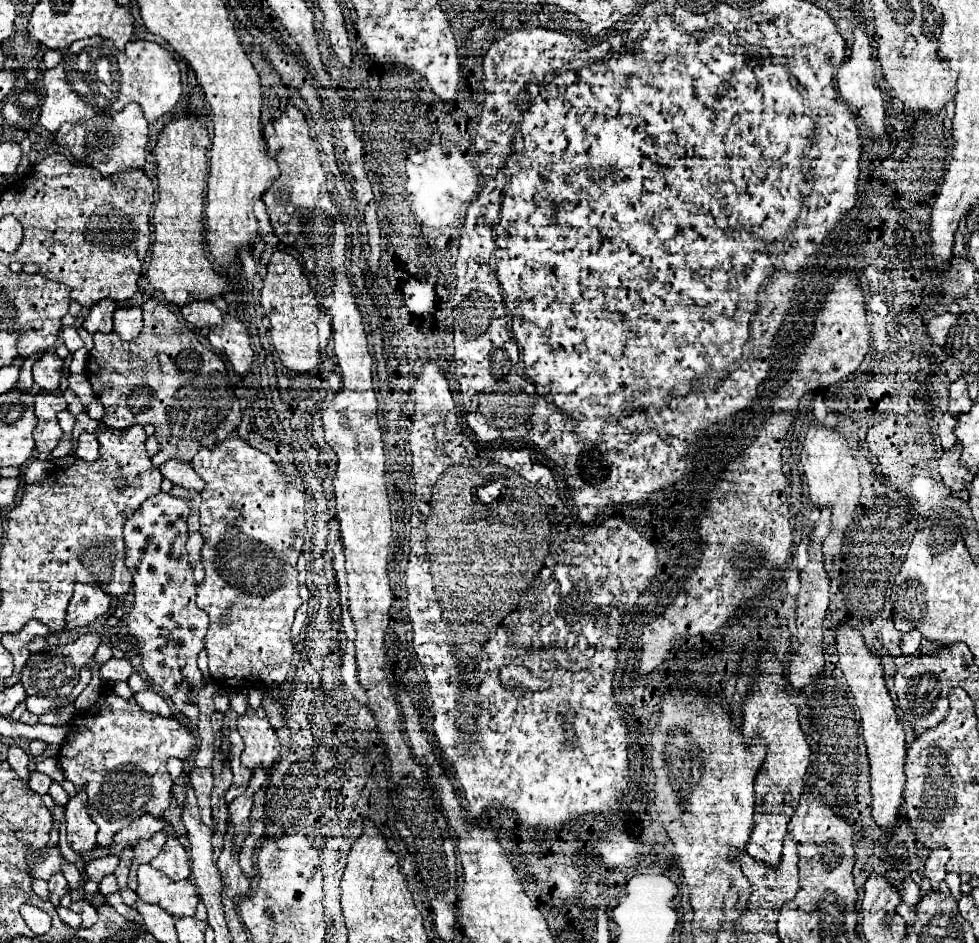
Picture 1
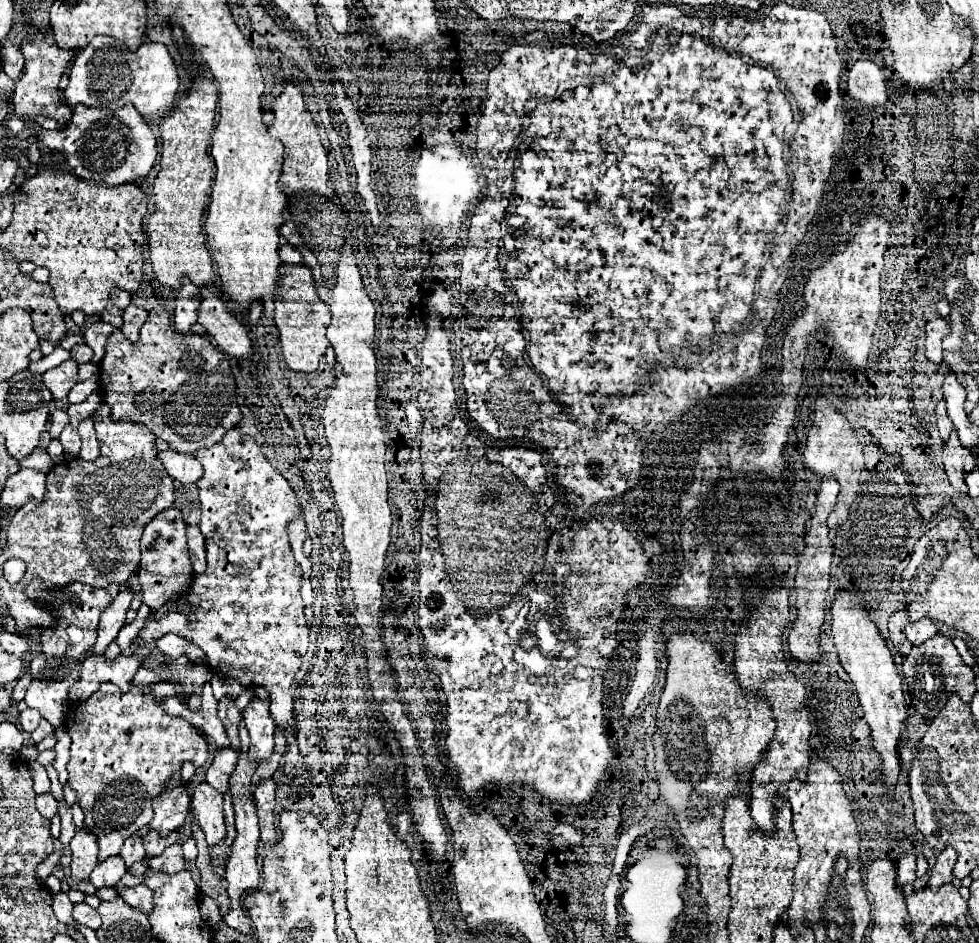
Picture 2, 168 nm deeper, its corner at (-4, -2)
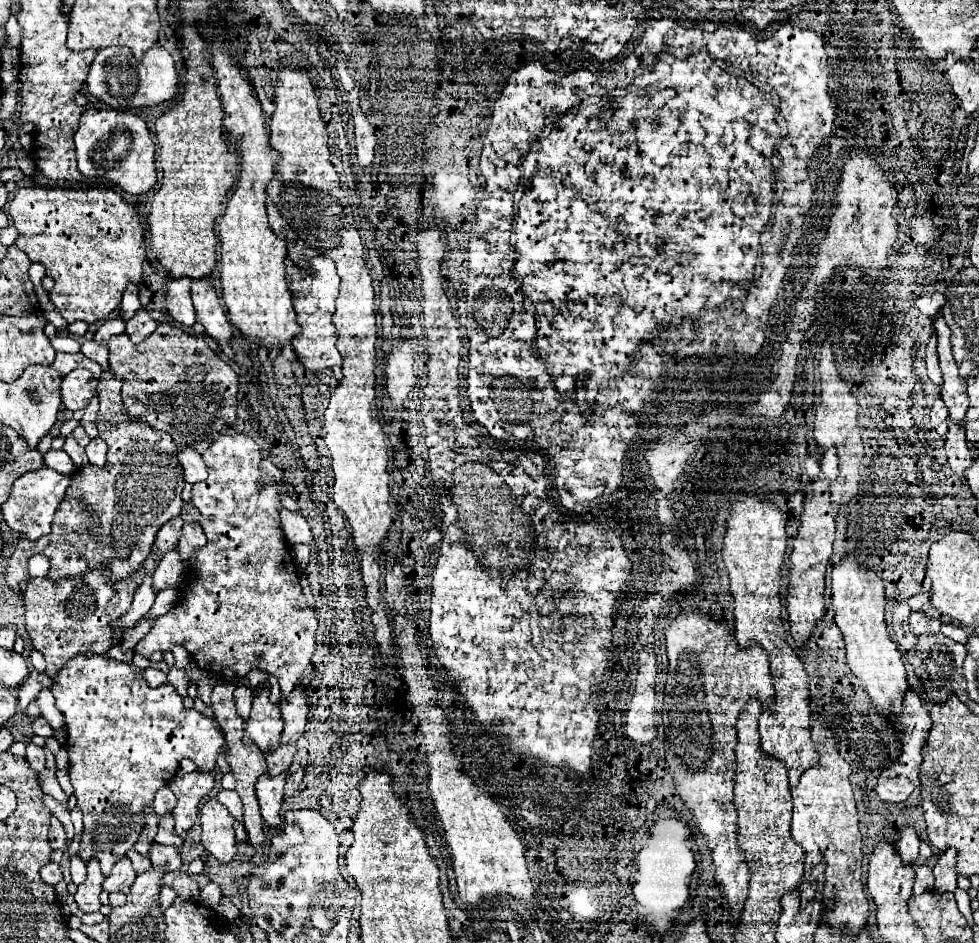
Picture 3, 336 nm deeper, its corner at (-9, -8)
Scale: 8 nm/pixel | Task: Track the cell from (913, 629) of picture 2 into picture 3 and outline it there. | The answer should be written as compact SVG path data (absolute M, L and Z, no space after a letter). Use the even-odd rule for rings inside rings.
M912 611L909 616L909 625L913 629L915 635L923 635L923 633L935 633L941 627L941 621L935 617L927 617L923 611Z

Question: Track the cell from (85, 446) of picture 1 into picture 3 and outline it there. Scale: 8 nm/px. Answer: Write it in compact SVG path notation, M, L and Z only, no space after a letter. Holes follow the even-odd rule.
M95 437L91 439L91 443L85 447L87 451L87 457L89 457L89 463L91 465L105 465L105 457L107 457L107 443L101 439L101 437Z

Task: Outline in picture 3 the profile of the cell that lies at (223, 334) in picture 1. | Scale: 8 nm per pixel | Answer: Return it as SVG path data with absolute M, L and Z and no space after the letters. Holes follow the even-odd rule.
M193 279L191 281L191 297L193 297L197 321L203 323L205 333L209 337L217 339L219 343L231 339L233 331L231 331L231 325L227 321L225 307L223 307L219 295L215 293L211 281Z

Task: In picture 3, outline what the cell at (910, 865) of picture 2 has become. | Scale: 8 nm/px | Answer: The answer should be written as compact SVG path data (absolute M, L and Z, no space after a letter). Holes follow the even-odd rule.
M903 825L899 831L897 849L901 853L901 859L907 863L915 863L919 857L919 837L911 825Z

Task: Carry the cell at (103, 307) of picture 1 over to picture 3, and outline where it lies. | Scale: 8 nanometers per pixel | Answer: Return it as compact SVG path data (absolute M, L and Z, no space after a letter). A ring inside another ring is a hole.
M129 283L125 293L123 293L123 301L121 301L121 309L119 313L123 315L123 319L131 319L135 315L135 311L141 309L141 303L139 303L139 287L135 283Z

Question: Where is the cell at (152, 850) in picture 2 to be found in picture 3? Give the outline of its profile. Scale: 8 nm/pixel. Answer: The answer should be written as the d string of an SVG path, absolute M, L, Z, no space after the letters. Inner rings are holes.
M165 813L163 817L159 817L159 831L155 835L155 843L173 845L173 847L181 847L183 845L183 839L179 835L175 835L171 813Z

